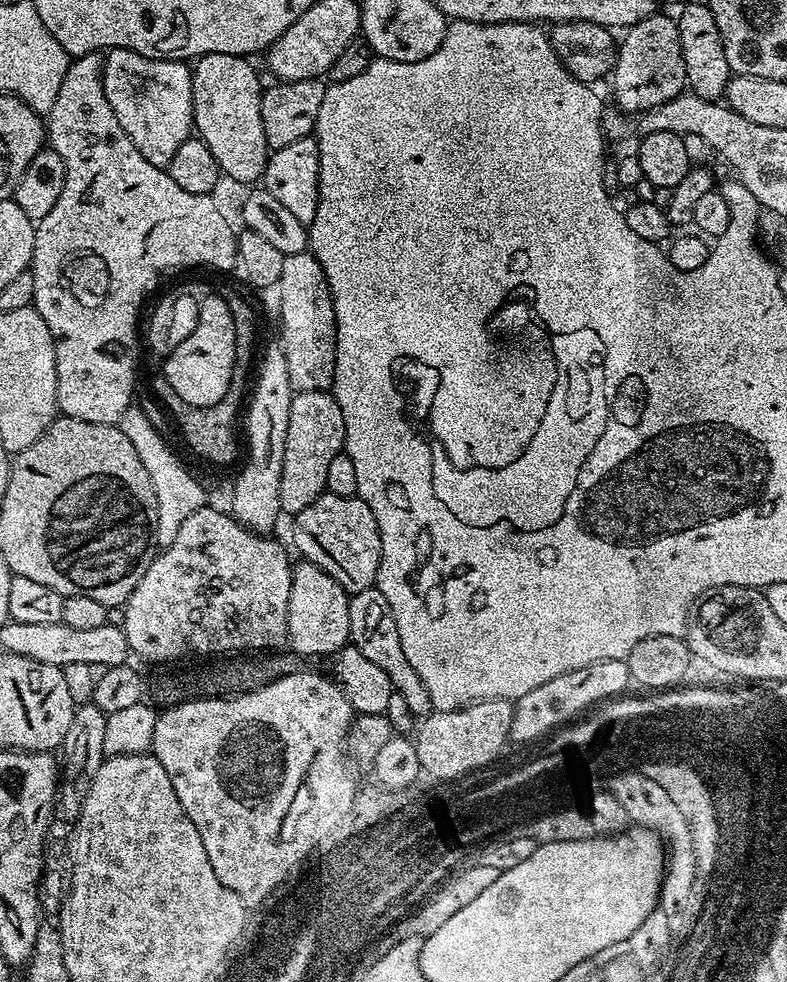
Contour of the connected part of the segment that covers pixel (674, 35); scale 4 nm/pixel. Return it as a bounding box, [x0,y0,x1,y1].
[610,14,688,114]

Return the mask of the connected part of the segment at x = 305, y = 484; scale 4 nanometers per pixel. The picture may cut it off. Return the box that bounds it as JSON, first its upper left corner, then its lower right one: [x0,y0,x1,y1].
[278,391,344,518]

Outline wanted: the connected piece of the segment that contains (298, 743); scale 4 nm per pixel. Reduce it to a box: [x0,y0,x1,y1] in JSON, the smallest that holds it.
[150,670,356,901]

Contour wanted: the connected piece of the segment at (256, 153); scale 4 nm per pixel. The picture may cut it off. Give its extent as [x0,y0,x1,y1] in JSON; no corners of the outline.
[192,54,270,185]

